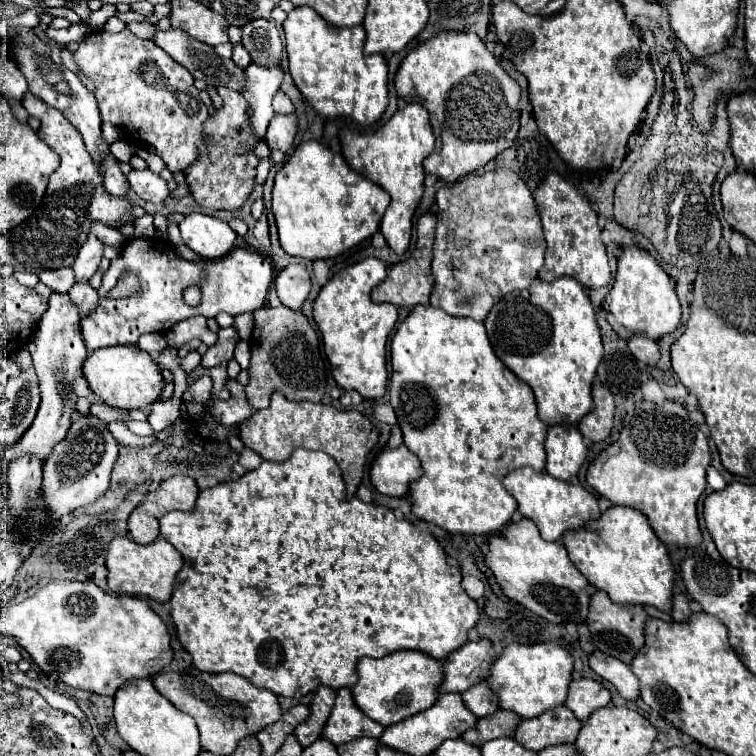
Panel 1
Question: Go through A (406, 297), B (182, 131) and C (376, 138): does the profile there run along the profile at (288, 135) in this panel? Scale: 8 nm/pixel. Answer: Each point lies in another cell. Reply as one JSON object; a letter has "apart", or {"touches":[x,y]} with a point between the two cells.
{"A":"apart","B":"apart","C":"apart"}

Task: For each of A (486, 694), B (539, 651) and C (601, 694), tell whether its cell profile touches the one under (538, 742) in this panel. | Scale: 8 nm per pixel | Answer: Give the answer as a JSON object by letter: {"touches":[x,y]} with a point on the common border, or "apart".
{"A":"apart","B":{"touches":[543,712]},"C":{"touches":[573,713]}}

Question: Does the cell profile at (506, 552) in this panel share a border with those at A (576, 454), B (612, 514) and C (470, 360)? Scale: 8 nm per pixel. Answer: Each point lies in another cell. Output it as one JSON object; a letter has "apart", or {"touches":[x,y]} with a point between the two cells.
{"A":"apart","B":{"touches":[573,562]},"C":{"touches":[500,530]}}

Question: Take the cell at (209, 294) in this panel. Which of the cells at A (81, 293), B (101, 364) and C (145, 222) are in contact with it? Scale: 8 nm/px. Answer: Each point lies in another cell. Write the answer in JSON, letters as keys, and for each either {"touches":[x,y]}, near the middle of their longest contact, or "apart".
{"A":{"touches":[96,305]},"B":{"touches":[111,346]},"C":{"touches":[145,237]}}

